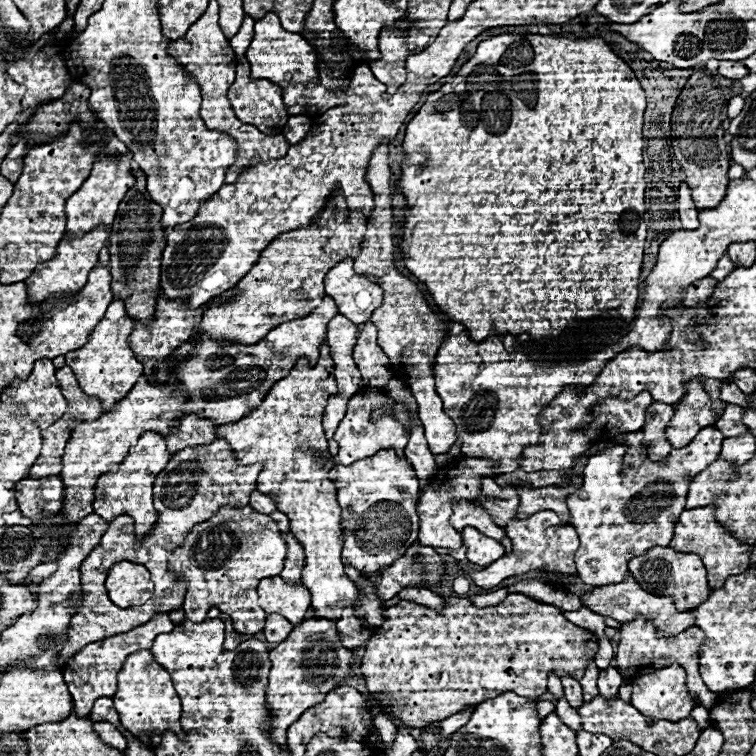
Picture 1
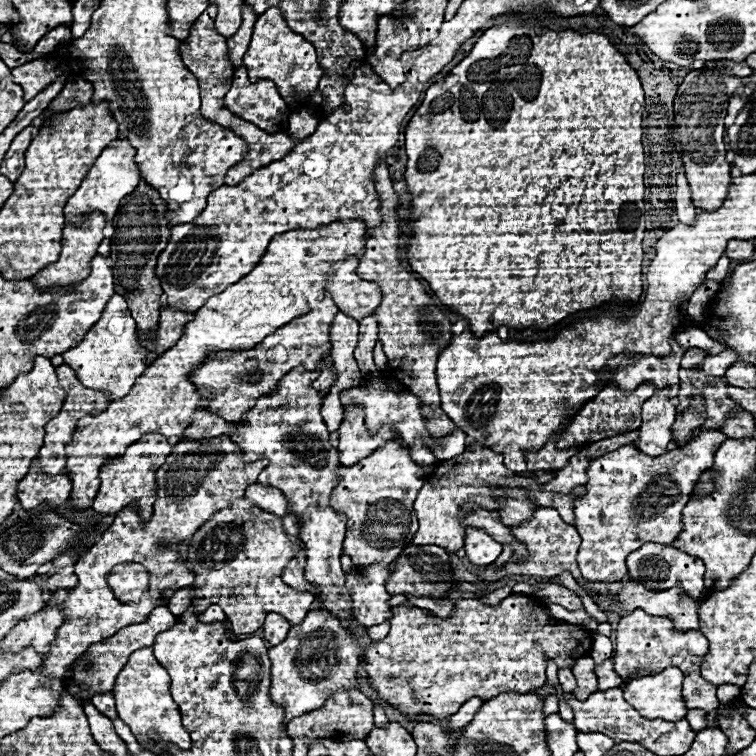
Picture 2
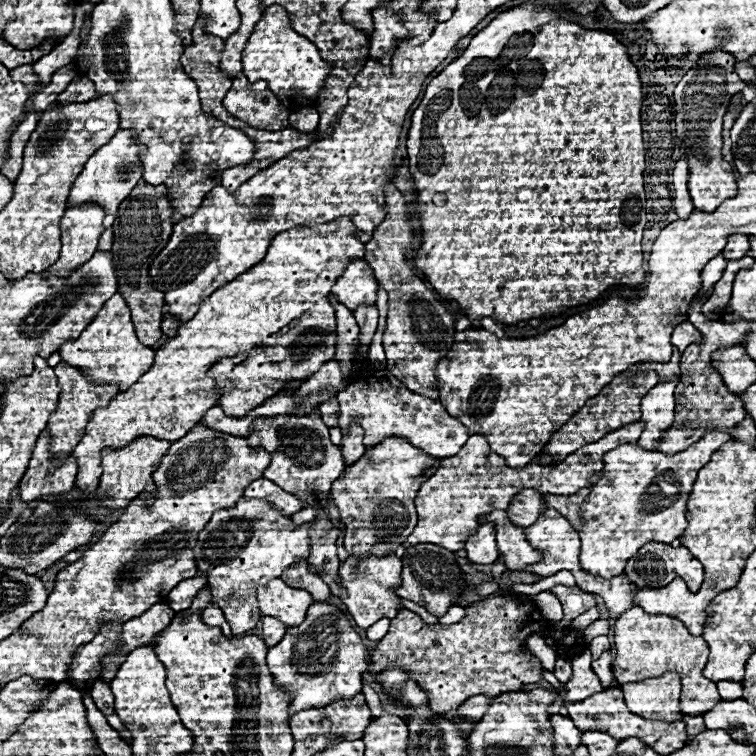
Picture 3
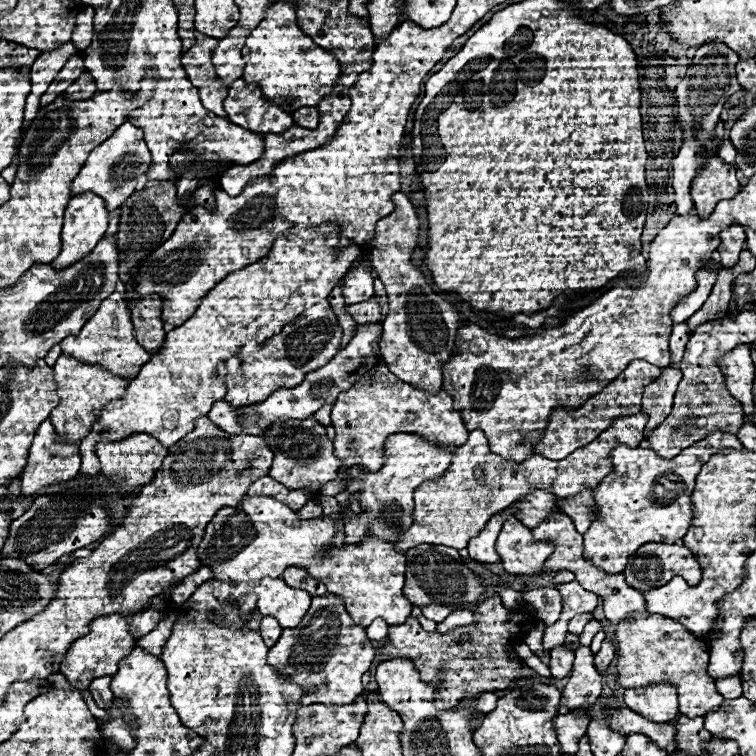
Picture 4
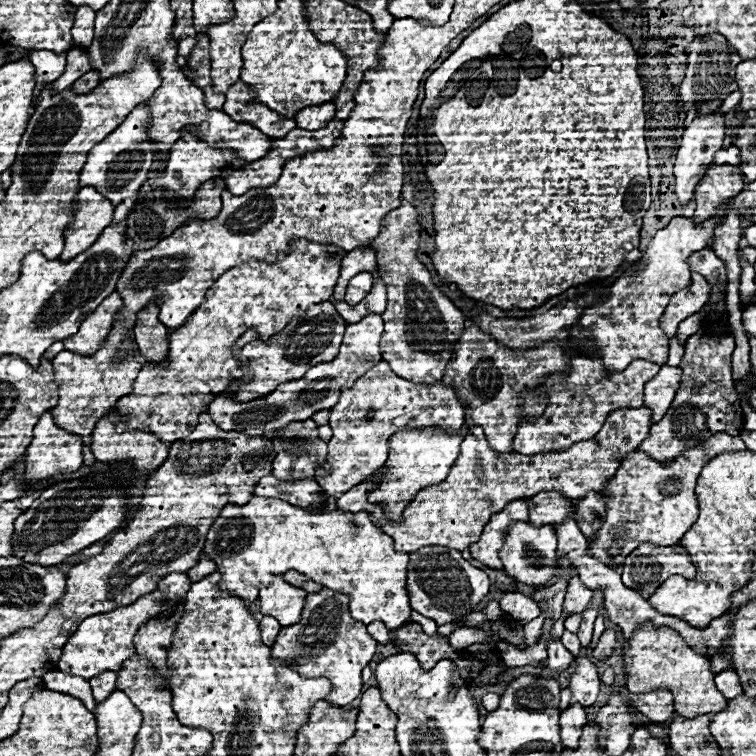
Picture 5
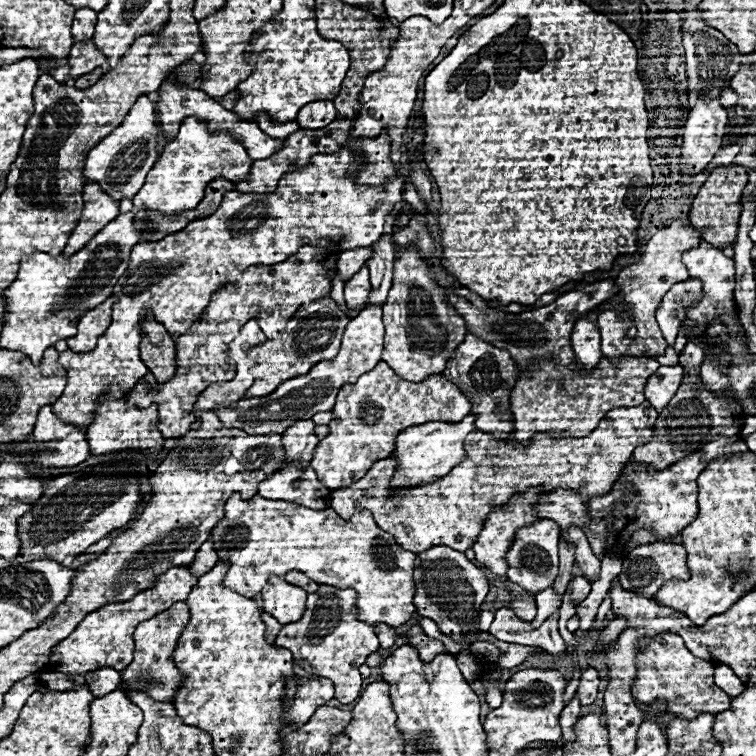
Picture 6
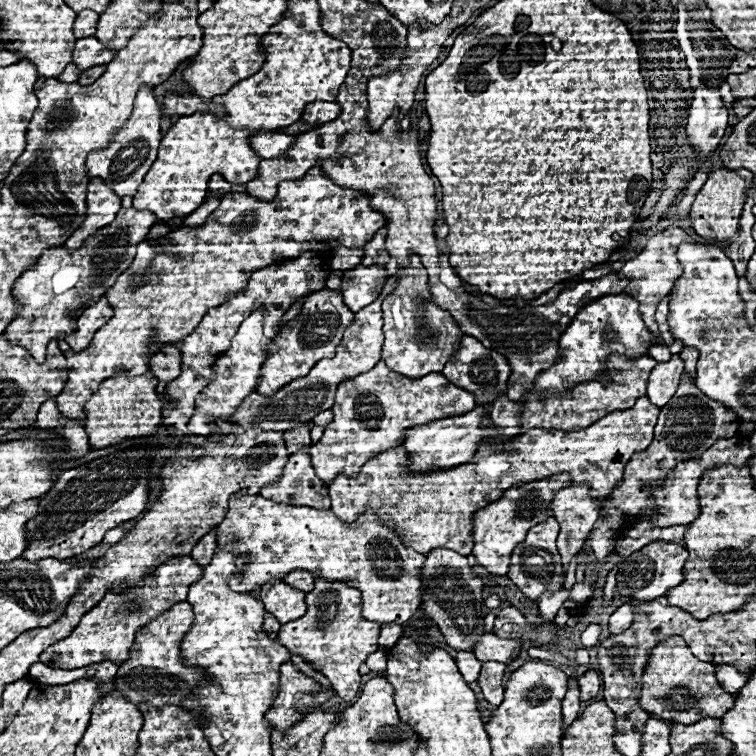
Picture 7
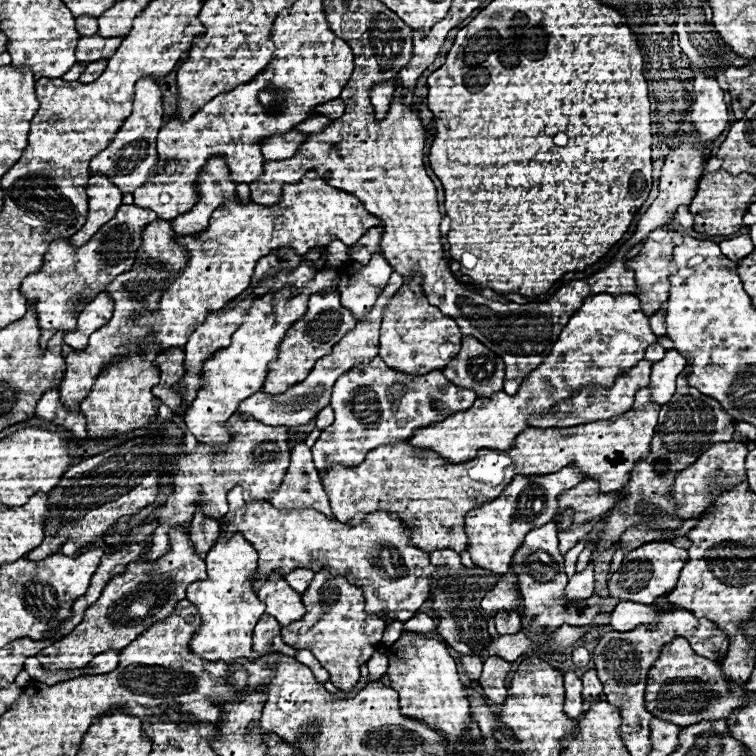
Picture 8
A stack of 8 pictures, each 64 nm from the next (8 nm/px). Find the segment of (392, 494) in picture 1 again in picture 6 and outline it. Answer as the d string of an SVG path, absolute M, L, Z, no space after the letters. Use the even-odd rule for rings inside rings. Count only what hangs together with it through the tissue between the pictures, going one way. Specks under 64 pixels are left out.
M468 414L460 422L428 422L424 426L402 430L394 448L396 458L400 458L400 466L396 468L392 486L416 486L420 482L432 482L432 478L440 478L440 474L448 474L448 470L466 458L464 440L474 430L474 422L476 416Z

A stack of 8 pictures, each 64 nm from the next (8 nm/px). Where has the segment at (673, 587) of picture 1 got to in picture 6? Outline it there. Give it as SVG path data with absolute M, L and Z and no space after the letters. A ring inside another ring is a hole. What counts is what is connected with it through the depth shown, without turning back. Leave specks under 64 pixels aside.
M654 542L638 546L636 550L624 556L624 568L618 574L618 582L624 590L642 594L644 598L654 598L668 580L686 580L686 578L690 578L690 572L686 568L686 550L682 544L674 542Z

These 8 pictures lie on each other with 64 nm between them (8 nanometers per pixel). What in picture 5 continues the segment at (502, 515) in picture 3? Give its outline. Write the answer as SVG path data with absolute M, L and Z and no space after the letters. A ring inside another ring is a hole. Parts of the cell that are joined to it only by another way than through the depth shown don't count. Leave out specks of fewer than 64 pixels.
M526 522L512 524L512 528L508 530L504 548L500 552L500 560L504 564L506 574L512 576L516 582L522 582L522 584L528 584L534 588L546 586L546 582L558 574L556 542L558 542L558 538L556 538L552 524L542 524L542 526L534 526L534 524L526 524Z

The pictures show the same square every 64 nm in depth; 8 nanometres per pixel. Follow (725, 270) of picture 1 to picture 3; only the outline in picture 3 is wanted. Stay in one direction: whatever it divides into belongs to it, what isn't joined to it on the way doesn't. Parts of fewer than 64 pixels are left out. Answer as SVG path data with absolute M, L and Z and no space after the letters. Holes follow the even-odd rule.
M716 256L712 258L712 262L708 262L704 266L704 270L700 272L700 278L702 278L702 288L700 288L700 294L696 294L696 298L702 298L704 292L708 288L712 288L720 278L722 278L722 272L726 268L726 260L722 256Z

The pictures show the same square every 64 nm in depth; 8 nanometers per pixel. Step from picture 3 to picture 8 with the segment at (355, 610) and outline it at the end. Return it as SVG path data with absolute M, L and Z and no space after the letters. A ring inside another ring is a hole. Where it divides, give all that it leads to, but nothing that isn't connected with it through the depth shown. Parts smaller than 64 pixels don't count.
M248 498L246 510L236 516L236 522L228 530L240 530L258 550L256 578L270 576L274 570L284 576L296 568L314 572L328 568L332 574L344 574L348 582L364 586L368 610L382 618L388 614L386 622L406 622L420 610L422 602L428 598L430 572L436 570L430 562L430 554L410 544L410 530L392 512L380 512L378 526L374 528L370 524L344 526L316 510L276 510L266 500ZM420 592L424 592L424 600L420 600Z

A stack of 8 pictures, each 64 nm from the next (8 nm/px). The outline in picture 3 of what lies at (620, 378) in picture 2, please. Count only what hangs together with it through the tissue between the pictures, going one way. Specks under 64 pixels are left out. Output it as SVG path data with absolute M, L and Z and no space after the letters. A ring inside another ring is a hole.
M673 348L673 353L668 364L664 364L664 366L656 366L656 364L646 364L646 368L652 368L652 370L656 370L658 374L660 374L660 380L662 378L672 378L672 376L680 376L680 368L679 368L680 356L678 356L678 352L676 352L676 348Z

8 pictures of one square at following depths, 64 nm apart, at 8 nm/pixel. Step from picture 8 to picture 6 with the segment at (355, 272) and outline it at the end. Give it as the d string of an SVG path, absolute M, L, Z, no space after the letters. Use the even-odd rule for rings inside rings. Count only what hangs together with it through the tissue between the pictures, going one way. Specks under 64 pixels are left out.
M362 266L344 286L344 294L346 294L346 306L350 310L358 310L360 306L364 306L364 302L368 302L370 296L370 272L366 266Z

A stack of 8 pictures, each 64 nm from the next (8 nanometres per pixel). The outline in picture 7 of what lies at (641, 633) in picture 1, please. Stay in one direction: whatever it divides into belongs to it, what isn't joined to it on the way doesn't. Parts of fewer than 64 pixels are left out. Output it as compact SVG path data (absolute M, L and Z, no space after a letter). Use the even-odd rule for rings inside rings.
M676 636L660 642L652 652L652 658L644 669L640 693L641 707L652 714L664 716L668 722L698 722L700 718L722 718L732 710L738 694L728 694L716 680L716 666L704 660L698 660L686 642Z

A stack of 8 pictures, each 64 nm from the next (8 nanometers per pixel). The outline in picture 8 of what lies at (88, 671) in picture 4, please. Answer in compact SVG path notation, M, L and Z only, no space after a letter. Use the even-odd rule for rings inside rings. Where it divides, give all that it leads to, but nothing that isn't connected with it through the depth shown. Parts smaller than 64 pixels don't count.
M174 526L168 536L170 544L164 556L158 560L146 560L142 554L140 560L130 562L124 574L108 580L100 598L86 610L82 622L68 636L56 640L52 646L42 648L36 654L46 672L82 670L96 654L102 654L104 650L122 650L152 624L168 618L176 602L186 598L186 588L192 582L208 578L206 564L200 554L196 554L184 526Z

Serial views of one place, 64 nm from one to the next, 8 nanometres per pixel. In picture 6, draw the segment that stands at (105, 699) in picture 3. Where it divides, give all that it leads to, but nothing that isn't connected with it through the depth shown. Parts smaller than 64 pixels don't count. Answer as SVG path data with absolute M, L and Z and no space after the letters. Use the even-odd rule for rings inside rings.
M104 666L104 668L98 668L98 670L92 670L92 672L86 672L82 674L86 684L92 688L92 694L98 698L98 696L104 696L112 690L118 688L120 684L120 674L110 668L110 666Z

